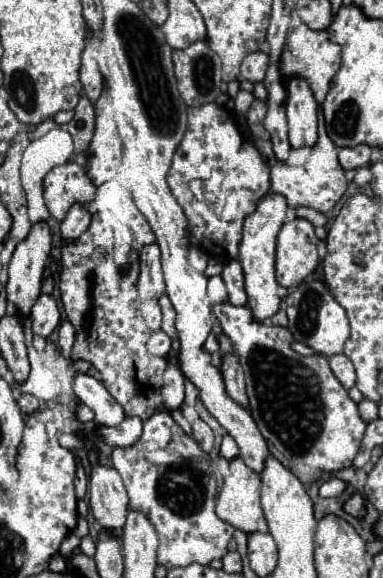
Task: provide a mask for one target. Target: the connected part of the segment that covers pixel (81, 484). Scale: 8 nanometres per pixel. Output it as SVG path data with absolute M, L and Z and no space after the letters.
M78 461L78 471L76 471L76 479L74 479L74 483L76 483L76 497L78 497L78 499L84 499L88 481L86 481L86 473L84 473L82 465L80 465L80 461Z

